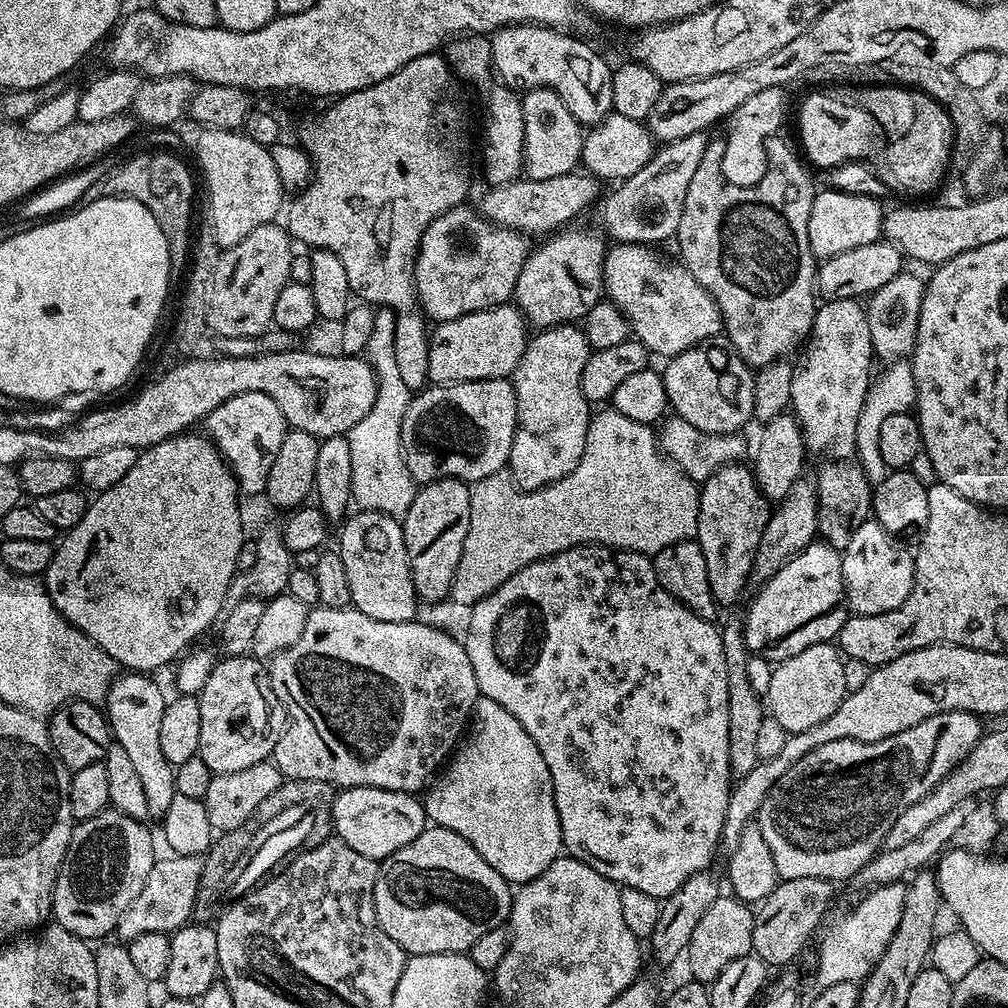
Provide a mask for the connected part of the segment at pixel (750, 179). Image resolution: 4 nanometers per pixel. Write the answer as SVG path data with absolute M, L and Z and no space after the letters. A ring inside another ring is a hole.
M770 86L770 90L761 90L746 98L746 102L727 117L728 141L722 144L724 156L720 160L720 173L734 186L752 188L768 173L768 140L777 135L784 124L784 115L788 112L786 93L784 88Z

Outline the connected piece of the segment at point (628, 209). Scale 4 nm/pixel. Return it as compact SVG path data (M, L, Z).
M695 132L681 140L667 141L663 146L657 147L652 153L650 162L638 170L638 174L630 174L630 178L619 181L615 185L616 192L612 192L608 197L605 195L604 213L600 220L608 227L607 235L613 241L622 244L647 244L649 246L659 245L659 240L671 241L678 230L678 222L682 218L682 210L686 202L684 190L690 186L690 178L694 178L694 170L698 170L698 162L702 158L706 147L704 132Z

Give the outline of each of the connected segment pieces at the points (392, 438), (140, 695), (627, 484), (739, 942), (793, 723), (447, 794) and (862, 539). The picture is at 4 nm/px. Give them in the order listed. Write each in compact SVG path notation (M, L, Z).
M380 310L374 318L374 330L366 349L366 359L376 371L376 397L370 414L362 418L346 434L350 442L350 470L352 471L352 498L361 509L369 512L395 513L396 504L403 505L404 480L409 479L404 454L400 451L400 431L402 418L406 418L408 403L414 395L413 389L402 382L398 374L398 362L394 358L396 341L396 313Z
M148 674L117 675L112 689L108 691L106 701L106 719L110 725L111 735L115 743L126 750L131 759L138 778L146 793L148 815L162 818L166 810L170 810L170 802L176 797L174 765L166 762L166 754L162 754L162 742L158 739L162 731L162 714L166 703L166 695Z
M607 411L600 412L597 416L595 413L589 419L584 456L578 467L558 482L547 484L545 488L533 492L522 492L507 471L502 471L490 474L485 480L477 480L471 485L470 530L466 534L462 558L454 574L451 603L474 605L498 586L502 586L507 576L514 575L535 560L564 552L567 548L576 548L579 544L602 544L625 552L655 554L680 540L695 537L700 494L698 484L692 480L709 480L723 464L743 461L743 435L719 436L698 430L690 426L690 422L679 418L665 419L659 425L660 448L676 465L671 464L660 453L656 436L649 425L634 422L634 418L626 418L626 414Z
M731 894L720 895L714 906L710 906L710 910L698 918L698 926L694 926L694 934L688 943L686 957L688 968L692 971L689 972L691 979L710 986L722 974L722 970L730 966L730 962L749 955L752 952L755 920L753 909L744 901Z
M815 644L802 650L793 658L773 667L766 706L771 719L776 720L788 733L808 732L809 728L825 721L836 712L847 695L843 677L844 660L840 650L833 644Z
M481 696L476 701L470 727L467 729L462 743L453 751L446 767L439 773L438 779L427 789L427 792L428 800L423 801L427 819L437 828L454 830L454 834L462 834L462 838L466 838L466 842L470 842L470 846L474 846L474 850L478 850L478 854L482 854L482 858L486 858L486 862L490 862L490 866L494 866L494 870L498 870L498 874L502 874L502 878L508 881L509 885L528 884L534 878L538 878L538 874L542 874L542 870L546 870L546 866L550 866L550 862L554 862L556 857L561 855L560 819L554 802L554 786L550 778L550 770L546 766L546 758L542 758L542 750L538 750L534 738L530 738L530 734L526 734L522 722L518 722L518 718L514 718L514 714L510 714L510 710L506 710L506 706L502 706L490 698Z
M867 518L853 532L849 544L842 550L842 578L847 607L865 618L886 614L902 602L914 587L916 562L911 551L903 548L901 541L892 536L875 518Z

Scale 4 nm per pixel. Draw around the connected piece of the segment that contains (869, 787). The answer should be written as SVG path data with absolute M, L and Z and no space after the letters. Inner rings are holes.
M939 712L910 730L902 730L902 734L878 742L826 742L826 746L810 750L804 758L794 762L794 766L790 766L768 791L754 821L762 830L762 838L766 838L766 846L770 846L777 877L781 881L794 878L851 881L856 872L881 851L886 834L901 810L914 806L918 798L925 796L940 779L963 762L970 750L974 750L982 735L980 724L981 717L970 712Z

